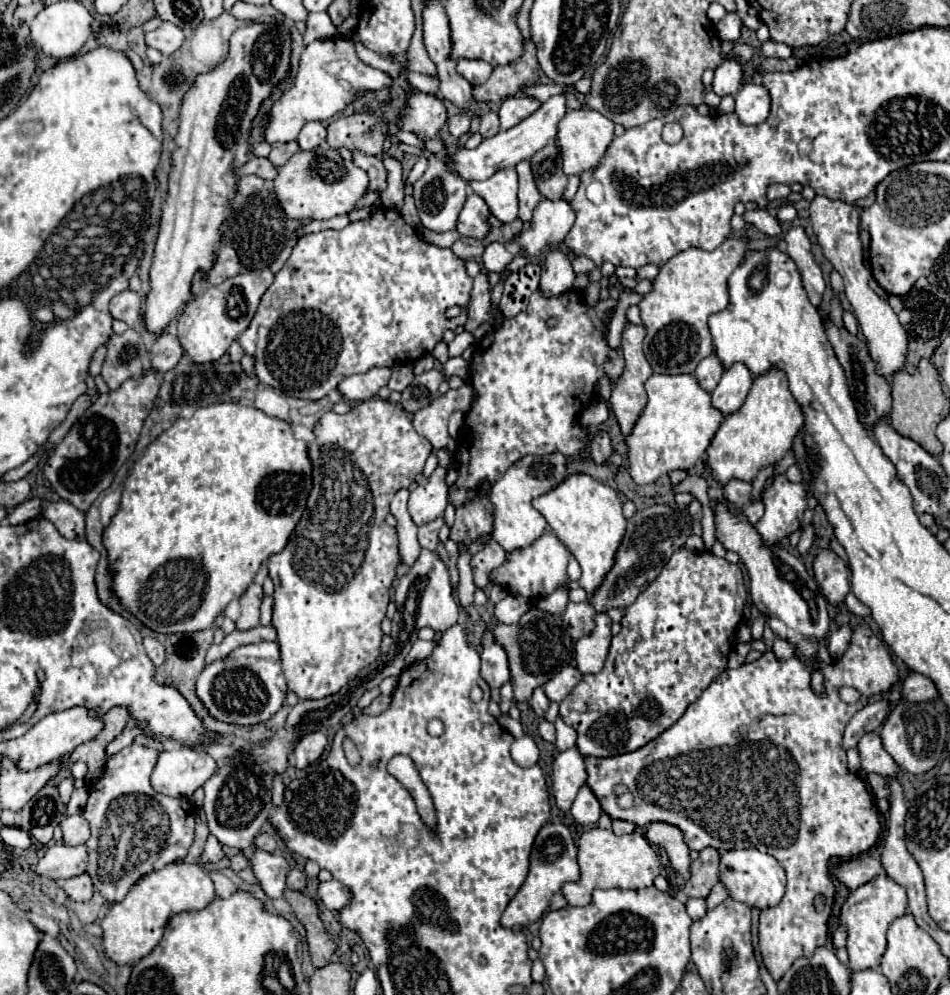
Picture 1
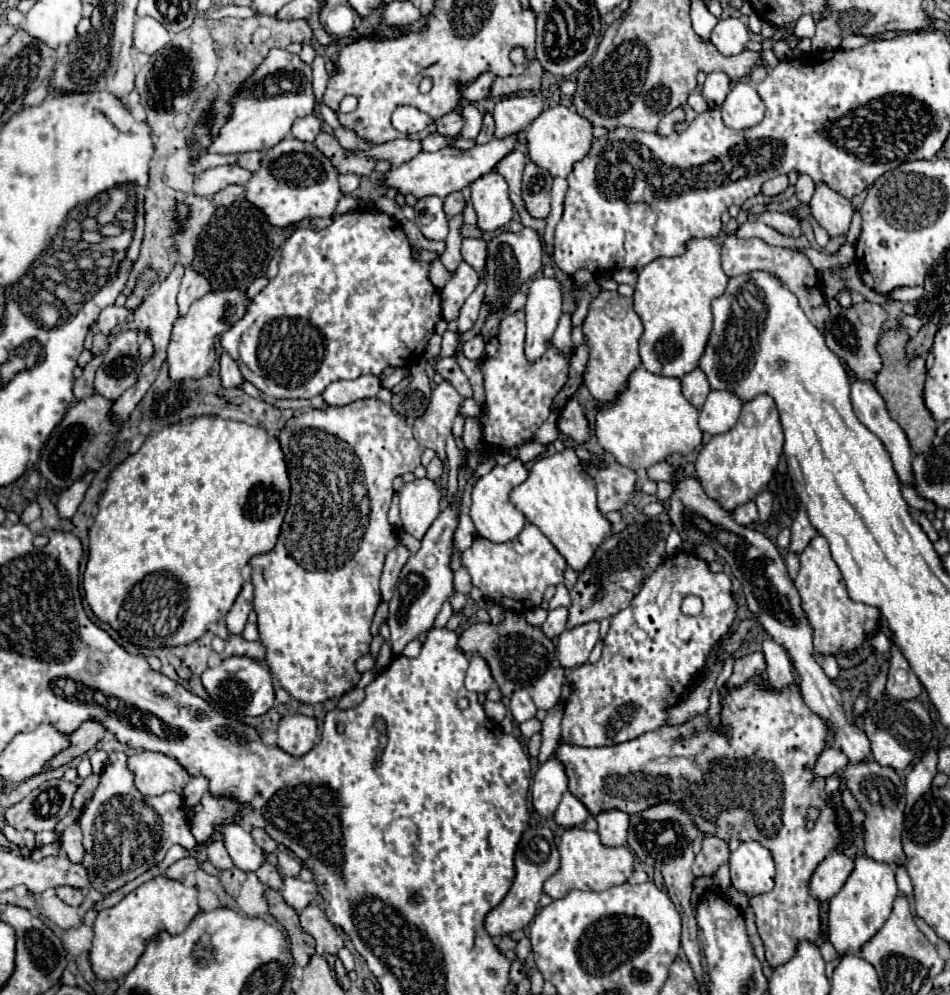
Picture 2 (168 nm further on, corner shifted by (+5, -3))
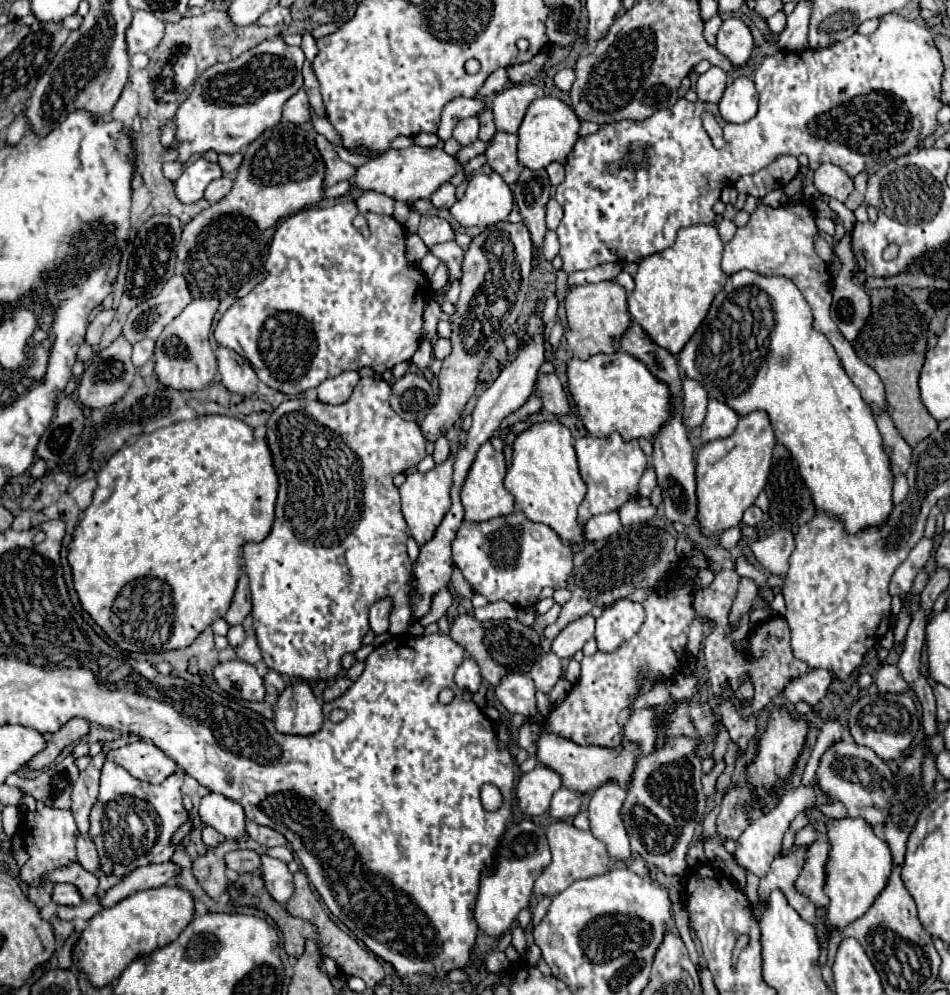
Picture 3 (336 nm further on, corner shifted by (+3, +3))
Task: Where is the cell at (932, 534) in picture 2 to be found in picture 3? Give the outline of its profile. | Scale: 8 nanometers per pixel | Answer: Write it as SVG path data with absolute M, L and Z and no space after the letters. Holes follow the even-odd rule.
M896 474L894 476L894 490L892 490L892 502L900 504L908 494L908 482L904 474Z

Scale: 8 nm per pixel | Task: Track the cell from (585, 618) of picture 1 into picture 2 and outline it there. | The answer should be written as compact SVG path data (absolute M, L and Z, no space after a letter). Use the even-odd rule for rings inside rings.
M556 608L548 612L548 620L542 624L542 630L550 638L556 638L566 630L566 622L568 622L568 608Z

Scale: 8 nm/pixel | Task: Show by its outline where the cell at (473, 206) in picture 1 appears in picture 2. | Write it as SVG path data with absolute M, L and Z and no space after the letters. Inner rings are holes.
M454 192L444 198L444 210L446 210L446 216L450 216L450 218L456 214L462 214L464 206L466 206L466 200L464 200L462 192Z

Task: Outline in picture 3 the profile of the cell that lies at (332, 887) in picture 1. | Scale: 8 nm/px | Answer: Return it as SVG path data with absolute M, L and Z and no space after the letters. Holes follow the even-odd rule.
M262 854L260 856L260 874L266 884L268 894L276 902L282 904L284 900L288 900L288 896L292 896L292 874L288 872L288 866L282 860Z

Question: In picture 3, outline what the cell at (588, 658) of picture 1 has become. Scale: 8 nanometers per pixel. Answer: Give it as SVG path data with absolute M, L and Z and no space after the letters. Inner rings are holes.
M590 614L570 622L552 642L552 652L560 658L572 658L594 636L594 618Z

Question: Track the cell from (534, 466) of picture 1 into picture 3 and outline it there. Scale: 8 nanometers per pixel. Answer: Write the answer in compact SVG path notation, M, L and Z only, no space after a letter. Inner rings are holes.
M490 442L482 444L476 452L476 458L468 470L468 476L462 484L460 490L460 500L464 506L464 520L474 520L474 522L482 522L482 520L490 520L496 516L506 516L514 512L514 496L502 486L506 476L506 464L504 464L504 454L494 450Z

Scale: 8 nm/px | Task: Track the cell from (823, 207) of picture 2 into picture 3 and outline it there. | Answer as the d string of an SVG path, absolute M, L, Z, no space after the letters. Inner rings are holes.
M824 162L818 170L814 170L814 186L820 194L828 194L840 202L846 202L854 190L854 180L840 166Z

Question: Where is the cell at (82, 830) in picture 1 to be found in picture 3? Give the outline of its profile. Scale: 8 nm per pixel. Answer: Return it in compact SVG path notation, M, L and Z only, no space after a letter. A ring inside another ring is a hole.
M80 834L78 836L78 842L76 842L76 850L78 850L78 862L88 870L88 872L98 872L100 870L100 858L98 858L98 852L96 852L96 846L92 842L92 838L86 834Z

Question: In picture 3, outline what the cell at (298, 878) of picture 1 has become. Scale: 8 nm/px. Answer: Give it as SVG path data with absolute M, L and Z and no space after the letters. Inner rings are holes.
M232 850L224 856L226 868L240 874L240 872L254 872L260 868L260 856L254 850Z

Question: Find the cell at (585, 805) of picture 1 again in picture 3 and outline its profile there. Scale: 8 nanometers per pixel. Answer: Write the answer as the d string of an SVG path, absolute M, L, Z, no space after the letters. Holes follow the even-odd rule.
M560 788L550 802L550 816L558 820L574 818L580 812L580 796L568 788Z

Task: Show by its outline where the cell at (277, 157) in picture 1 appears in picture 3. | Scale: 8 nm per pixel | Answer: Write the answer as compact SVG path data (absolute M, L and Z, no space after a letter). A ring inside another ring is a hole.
M242 154L218 156L218 164L220 164L220 168L222 168L224 174L232 174L232 172L236 172L236 168L240 166L240 160L242 160Z

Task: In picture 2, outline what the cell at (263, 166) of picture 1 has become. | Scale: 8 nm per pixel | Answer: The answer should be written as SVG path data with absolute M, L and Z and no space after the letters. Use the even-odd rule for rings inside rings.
M238 164L216 166L216 168L210 168L194 178L194 192L198 196L214 196L218 190L222 190L230 184L246 186L250 178L252 178L252 172Z

